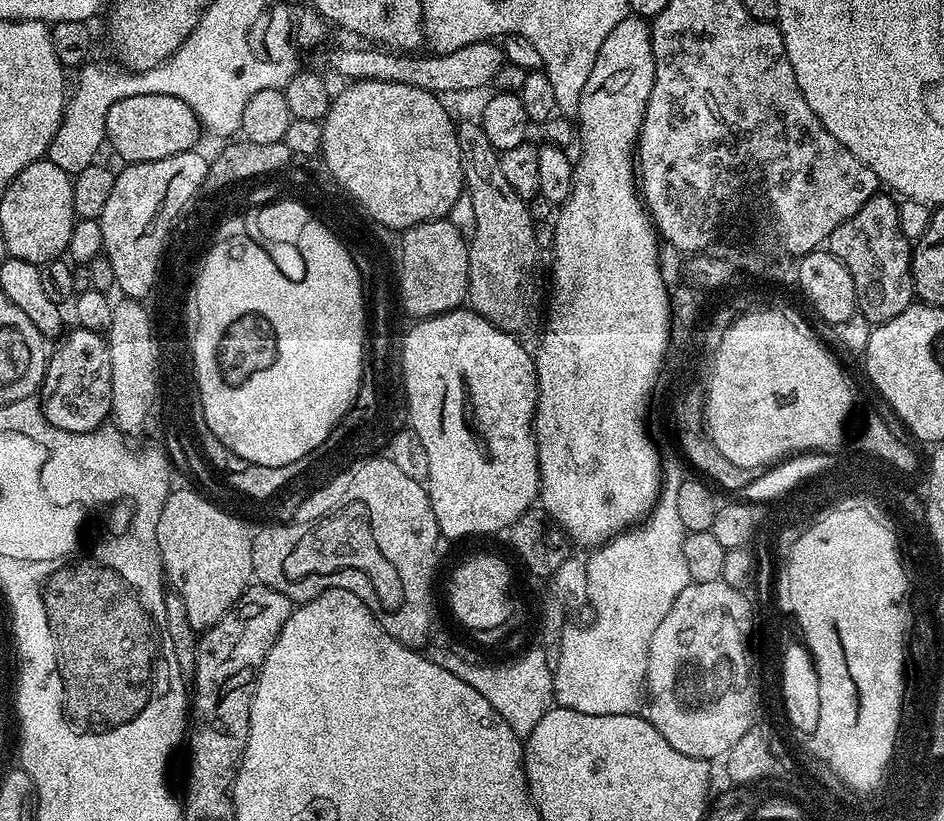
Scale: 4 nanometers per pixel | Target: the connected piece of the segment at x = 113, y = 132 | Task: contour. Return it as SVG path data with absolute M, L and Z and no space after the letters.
M138 94L134 98L122 98L110 106L104 119L104 135L107 143L121 156L121 161L141 164L158 158L170 158L174 154L191 152L202 137L200 121L178 98L166 94Z

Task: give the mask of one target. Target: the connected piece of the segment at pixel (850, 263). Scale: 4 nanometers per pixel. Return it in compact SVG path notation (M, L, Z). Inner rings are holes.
M872 196L870 202L854 214L854 218L846 218L846 222L842 222L842 226L838 226L838 230L834 230L826 241L827 251L838 258L846 270L850 270L850 278L854 278L856 307L873 326L890 322L890 318L898 318L898 314L914 302L913 245L906 234L902 234L902 226L898 226L897 201L892 201L893 197L888 196Z

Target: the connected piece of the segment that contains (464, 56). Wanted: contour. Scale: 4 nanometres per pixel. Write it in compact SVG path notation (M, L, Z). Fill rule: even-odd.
M479 40L462 46L462 50L427 54L428 56L405 54L383 46L360 47L364 48L340 48L328 56L329 66L337 68L345 76L345 81L398 82L418 86L422 90L437 94L451 94L456 91L473 90L474 87L489 86L494 74L498 74L498 70L502 70L506 62L501 45L492 40Z

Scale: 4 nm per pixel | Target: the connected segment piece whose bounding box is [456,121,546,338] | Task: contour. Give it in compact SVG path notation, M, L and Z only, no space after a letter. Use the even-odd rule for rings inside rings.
M459 121L456 124L456 137L458 138L458 150L460 161L464 171L464 188L470 194L470 202L474 205L474 222L478 227L474 230L474 238L468 246L468 299L471 311L476 312L482 318L489 320L494 326L501 328L503 332L509 332L511 336L524 338L527 332L537 331L542 320L542 309L546 304L546 280L540 277L540 244L536 241L536 228L532 225L532 216L528 213L529 205L518 194L514 194L513 188L506 183L506 177L500 169L500 153L494 146L490 146L490 138L486 138L486 130L480 123L474 121Z

